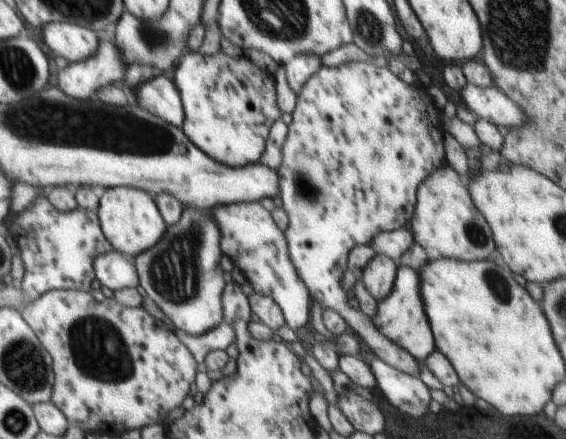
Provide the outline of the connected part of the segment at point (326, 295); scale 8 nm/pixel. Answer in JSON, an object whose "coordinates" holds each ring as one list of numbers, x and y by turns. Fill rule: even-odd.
{"coordinates":[[381,61,348,62,330,67,322,63,321,68,304,82,302,89,297,93,297,102,292,112,292,122,287,125,289,130,282,148,282,163,277,169,277,175,281,177,279,182,281,193,279,195,282,199,283,209,289,219,289,226,284,232,289,243,289,254,299,275,302,275,303,282,306,283,307,288,314,296,315,301,319,302,324,310,333,309,337,311,353,329,354,333,358,333,360,339,376,354,376,358,388,361,398,371,417,378,421,376,419,361,413,355,410,355,410,352,407,352,405,348,401,348,398,344,384,336,381,331,378,331,374,322,365,313,362,313,362,310,353,309,348,305,346,293,340,287,340,279,342,279,342,275,346,271,346,259,349,259,348,253,352,253,354,247,366,245,376,235,400,229,412,221,417,203,417,187,438,165,444,164,443,135,440,135,440,119,438,117,440,117,440,111,438,111,438,106,434,105,433,97,429,94,428,88,419,82,414,84,404,82,386,63]]}

